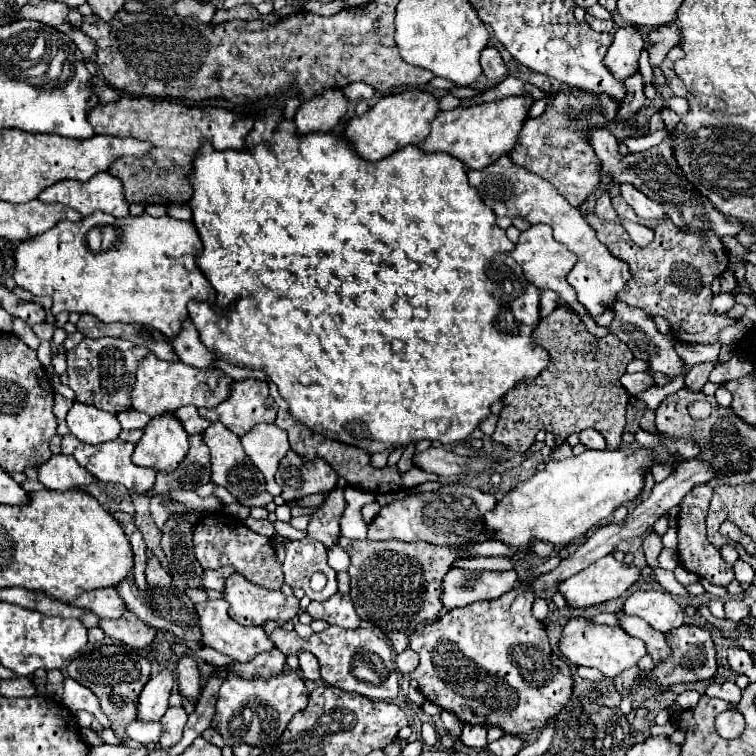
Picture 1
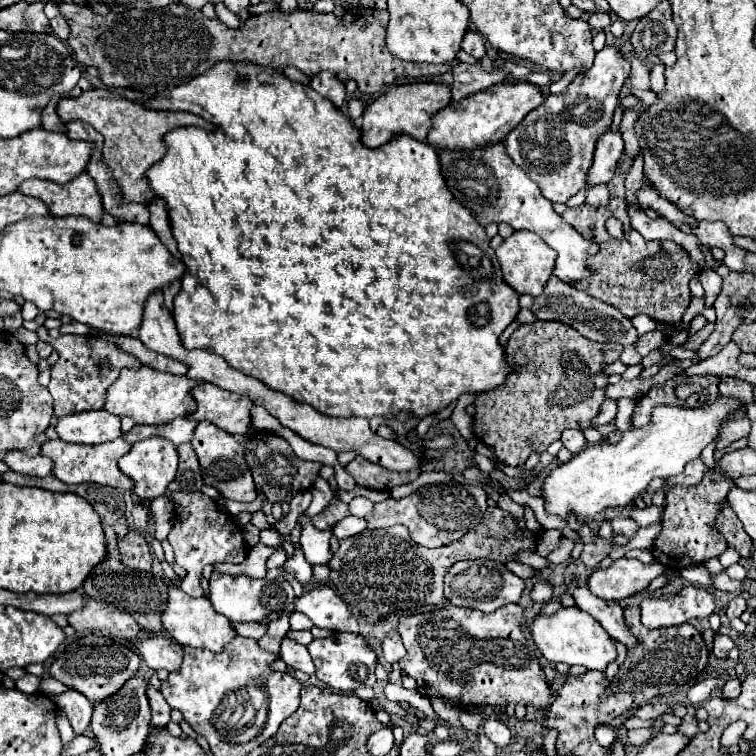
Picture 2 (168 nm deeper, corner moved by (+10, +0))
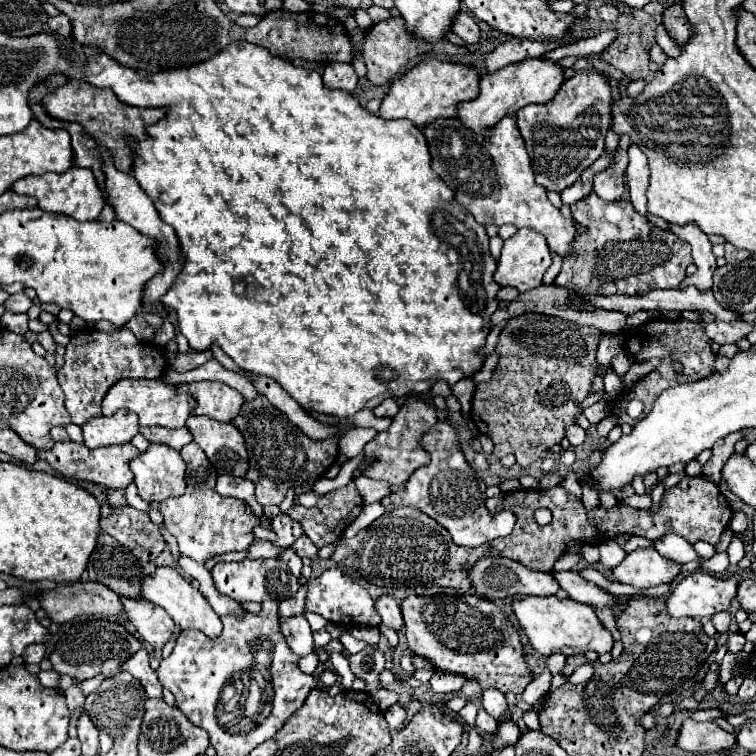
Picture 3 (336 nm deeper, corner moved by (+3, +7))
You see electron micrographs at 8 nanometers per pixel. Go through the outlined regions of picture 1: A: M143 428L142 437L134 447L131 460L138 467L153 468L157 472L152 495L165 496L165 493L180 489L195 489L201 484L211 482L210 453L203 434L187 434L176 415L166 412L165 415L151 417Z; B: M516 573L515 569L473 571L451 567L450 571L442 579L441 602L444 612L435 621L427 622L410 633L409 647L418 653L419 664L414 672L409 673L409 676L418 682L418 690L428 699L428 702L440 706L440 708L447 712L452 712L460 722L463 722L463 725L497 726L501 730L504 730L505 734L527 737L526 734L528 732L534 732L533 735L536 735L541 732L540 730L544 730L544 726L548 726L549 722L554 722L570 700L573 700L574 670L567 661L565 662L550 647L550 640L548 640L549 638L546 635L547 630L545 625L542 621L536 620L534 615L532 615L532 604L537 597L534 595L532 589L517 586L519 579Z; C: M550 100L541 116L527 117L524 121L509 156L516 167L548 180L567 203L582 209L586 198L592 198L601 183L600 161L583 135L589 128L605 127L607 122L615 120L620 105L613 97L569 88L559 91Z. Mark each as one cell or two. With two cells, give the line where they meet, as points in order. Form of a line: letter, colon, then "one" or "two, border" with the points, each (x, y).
A: two, border (189, 435), (188, 449), (181, 462), (172, 470), (159, 470), (157, 472)
B: two, border (516, 586), (496, 598), (480, 599), (464, 606), (444, 611)
C: one

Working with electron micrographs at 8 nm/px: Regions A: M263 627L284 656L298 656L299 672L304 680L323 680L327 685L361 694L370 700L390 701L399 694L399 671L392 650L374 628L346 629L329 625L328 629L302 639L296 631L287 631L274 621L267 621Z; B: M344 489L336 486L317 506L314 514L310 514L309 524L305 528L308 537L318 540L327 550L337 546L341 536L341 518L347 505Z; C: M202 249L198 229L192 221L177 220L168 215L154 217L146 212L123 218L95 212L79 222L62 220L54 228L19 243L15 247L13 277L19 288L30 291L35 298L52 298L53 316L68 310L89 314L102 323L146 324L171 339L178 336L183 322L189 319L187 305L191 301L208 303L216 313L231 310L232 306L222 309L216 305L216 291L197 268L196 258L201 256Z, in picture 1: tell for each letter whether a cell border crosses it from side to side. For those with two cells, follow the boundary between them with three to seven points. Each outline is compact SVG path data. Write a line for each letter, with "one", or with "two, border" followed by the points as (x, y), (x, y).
A: two, border (296, 654), (300, 650), (309, 651), (319, 663), (319, 673), (322, 679)
B: one
C: one

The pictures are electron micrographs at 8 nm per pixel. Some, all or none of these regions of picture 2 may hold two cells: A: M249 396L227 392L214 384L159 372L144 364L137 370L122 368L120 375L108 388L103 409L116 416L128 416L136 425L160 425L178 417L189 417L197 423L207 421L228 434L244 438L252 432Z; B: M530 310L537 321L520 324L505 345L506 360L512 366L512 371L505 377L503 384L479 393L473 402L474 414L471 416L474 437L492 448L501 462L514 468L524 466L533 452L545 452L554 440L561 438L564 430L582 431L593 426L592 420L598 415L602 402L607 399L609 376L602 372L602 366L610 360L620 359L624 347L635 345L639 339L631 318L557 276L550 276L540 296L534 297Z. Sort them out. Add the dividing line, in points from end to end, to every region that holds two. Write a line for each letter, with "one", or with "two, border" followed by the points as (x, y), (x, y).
A: two, border (201, 383), (198, 383), (191, 390), (191, 396), (196, 406), (189, 416)
B: two, border (537, 321), (560, 321), (573, 327), (589, 339), (603, 342), (611, 341), (623, 347)

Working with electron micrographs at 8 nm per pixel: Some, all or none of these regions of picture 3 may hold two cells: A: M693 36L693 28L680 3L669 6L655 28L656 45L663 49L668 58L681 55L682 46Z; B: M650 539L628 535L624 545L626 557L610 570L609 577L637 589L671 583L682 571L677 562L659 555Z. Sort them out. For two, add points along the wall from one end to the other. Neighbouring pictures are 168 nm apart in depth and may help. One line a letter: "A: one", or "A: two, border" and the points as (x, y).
A: two, border (661, 22), (667, 33), (681, 46)
B: two, border (653, 548), (636, 548), (626, 554)

